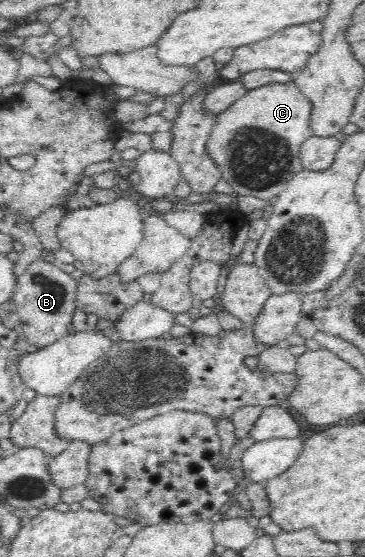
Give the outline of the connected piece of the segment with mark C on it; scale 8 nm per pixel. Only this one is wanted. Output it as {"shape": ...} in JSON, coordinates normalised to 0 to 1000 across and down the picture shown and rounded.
{"shape":[[[795,145],[682,162],[597,206],[564,266],[641,348],[748,363],[784,341],[789,327],[830,305],[822,273],[830,255],[858,242],[852,205],[855,181]]]}

